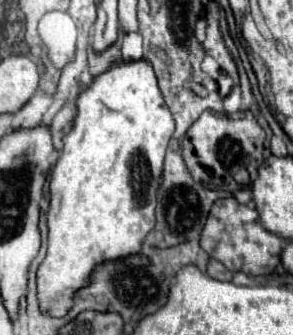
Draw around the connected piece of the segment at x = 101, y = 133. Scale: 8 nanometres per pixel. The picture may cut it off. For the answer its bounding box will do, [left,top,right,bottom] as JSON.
[38,60,174,316]

